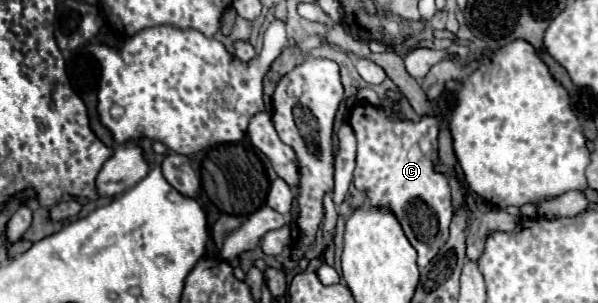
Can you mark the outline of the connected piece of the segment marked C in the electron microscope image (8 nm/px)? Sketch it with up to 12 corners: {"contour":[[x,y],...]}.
{"contour":[[358,100],[354,186],[398,218],[418,266],[448,240],[442,116]]}

